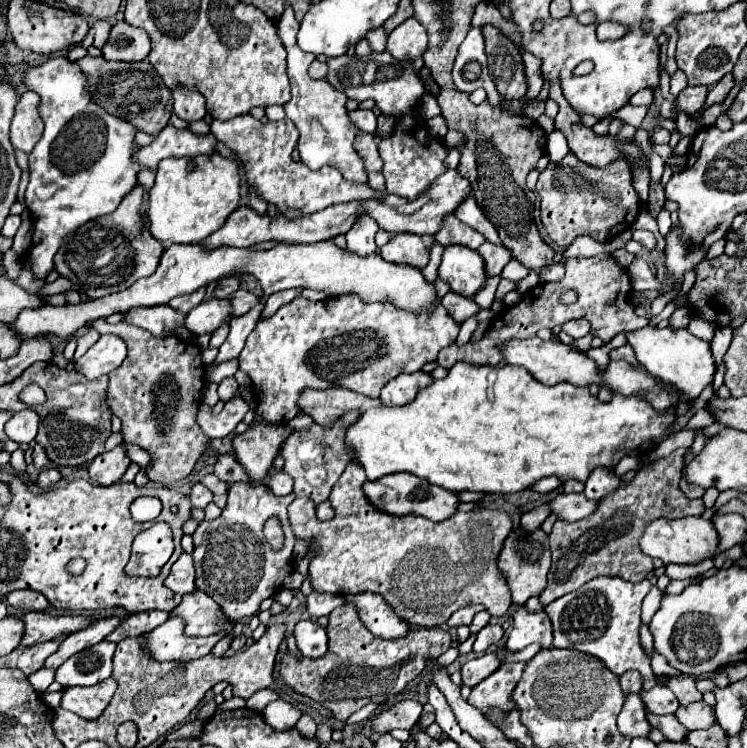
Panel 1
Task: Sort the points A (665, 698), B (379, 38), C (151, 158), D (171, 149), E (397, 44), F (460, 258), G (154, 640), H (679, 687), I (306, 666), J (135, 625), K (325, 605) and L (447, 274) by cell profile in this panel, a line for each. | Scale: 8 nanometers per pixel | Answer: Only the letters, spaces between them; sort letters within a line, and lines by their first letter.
A
B
C D
E
F L
G
H
I
J
K

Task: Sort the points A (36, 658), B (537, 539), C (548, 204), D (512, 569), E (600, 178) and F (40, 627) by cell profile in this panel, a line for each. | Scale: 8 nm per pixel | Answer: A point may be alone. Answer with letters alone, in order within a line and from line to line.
A
B D
C E
F

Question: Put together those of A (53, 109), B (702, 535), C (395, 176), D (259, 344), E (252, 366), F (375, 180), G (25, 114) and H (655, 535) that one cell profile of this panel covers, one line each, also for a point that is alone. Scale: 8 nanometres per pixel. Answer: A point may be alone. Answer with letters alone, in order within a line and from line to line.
A
B H
C
D E
F
G

